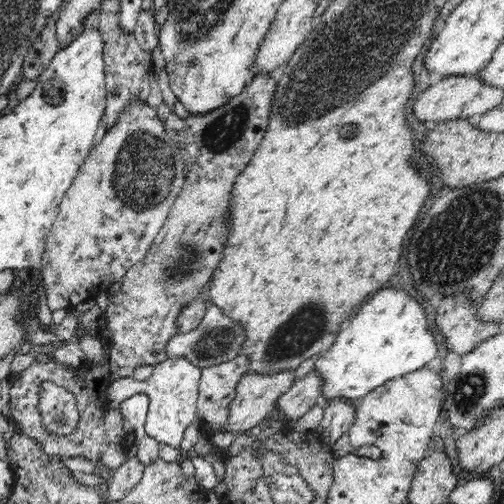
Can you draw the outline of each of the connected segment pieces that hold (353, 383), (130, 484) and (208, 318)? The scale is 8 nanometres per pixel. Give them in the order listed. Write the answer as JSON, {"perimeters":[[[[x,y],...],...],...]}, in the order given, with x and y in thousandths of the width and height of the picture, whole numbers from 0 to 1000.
{"perimeters":[[[[798,569],[750,573],[710,611],[708,621],[675,651],[659,688],[643,698],[639,710],[629,718],[623,734],[637,738],[645,750],[645,786],[637,802],[643,806],[643,798],[671,790],[671,786],[681,786],[690,796],[722,788],[730,778],[738,778],[778,752],[839,730],[871,704],[873,675],[869,675],[869,663],[861,659],[857,643],[849,641],[845,609]]],[[[274,903],[258,907],[254,913],[230,925],[222,944],[222,958],[214,960],[210,998],[230,996],[248,988],[282,952],[292,923],[278,915]]],[[[419,601],[413,605],[409,627],[397,639],[397,647],[367,661],[355,659],[333,675],[331,698],[335,706],[373,710],[395,730],[405,732],[429,726],[429,722],[442,722],[476,706],[476,700],[486,690],[484,683],[488,683],[488,675],[492,675],[488,649],[440,619],[440,613],[429,607],[429,603]]]]}

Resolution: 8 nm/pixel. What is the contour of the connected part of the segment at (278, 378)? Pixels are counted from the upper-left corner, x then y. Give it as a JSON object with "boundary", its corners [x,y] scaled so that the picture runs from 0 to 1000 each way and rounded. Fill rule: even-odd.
{"boundary":[[[567,730],[560,738],[536,738],[536,742],[488,738],[472,762],[470,786],[456,810],[454,841],[442,857],[492,855],[538,823],[550,812],[552,794],[563,788],[589,758],[587,736],[585,730]]]}

